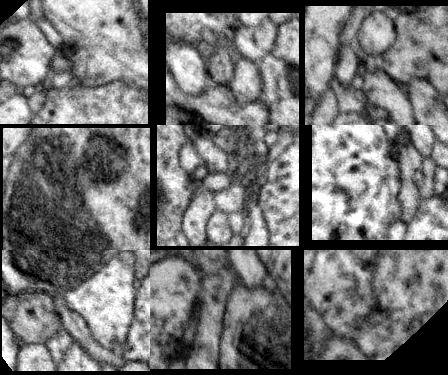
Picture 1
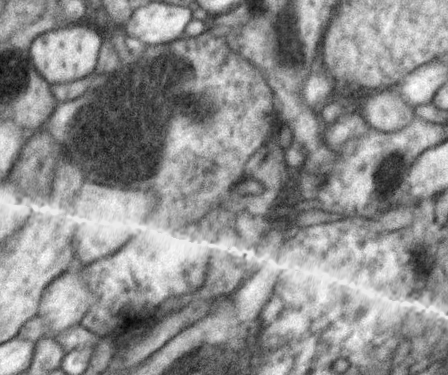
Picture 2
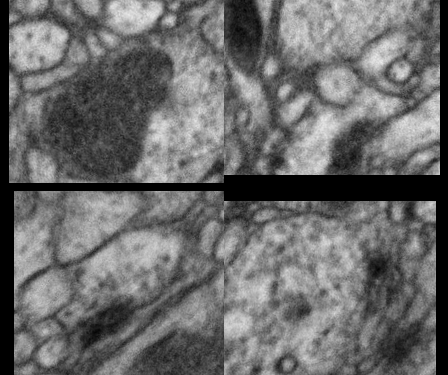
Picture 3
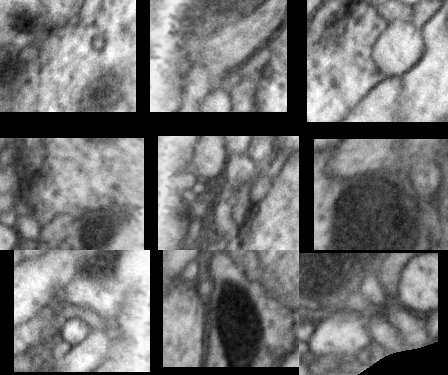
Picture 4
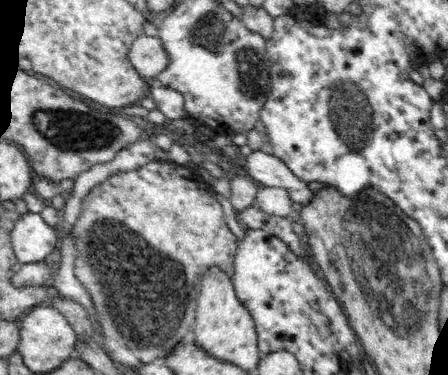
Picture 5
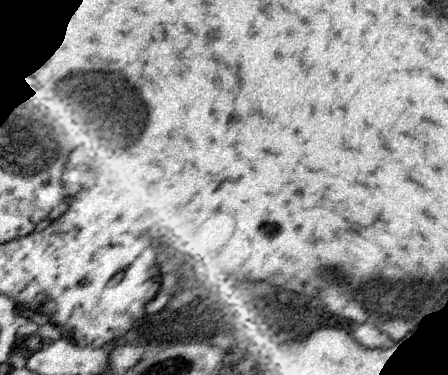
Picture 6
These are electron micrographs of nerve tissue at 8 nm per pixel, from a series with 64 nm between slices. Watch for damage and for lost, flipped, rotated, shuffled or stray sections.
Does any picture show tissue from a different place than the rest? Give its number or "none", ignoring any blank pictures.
6

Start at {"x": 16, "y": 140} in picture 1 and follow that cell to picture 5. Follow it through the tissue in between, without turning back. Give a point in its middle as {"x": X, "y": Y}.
{"x": 33, "y": 241}

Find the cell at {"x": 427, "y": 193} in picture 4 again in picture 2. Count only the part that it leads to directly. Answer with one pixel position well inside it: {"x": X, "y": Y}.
{"x": 69, "y": 178}

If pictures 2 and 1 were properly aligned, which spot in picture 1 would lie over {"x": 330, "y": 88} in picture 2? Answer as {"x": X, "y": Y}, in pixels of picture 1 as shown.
{"x": 197, "y": 58}

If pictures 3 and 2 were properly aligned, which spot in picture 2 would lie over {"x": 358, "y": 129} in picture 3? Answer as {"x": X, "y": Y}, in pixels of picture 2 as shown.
{"x": 398, "y": 156}

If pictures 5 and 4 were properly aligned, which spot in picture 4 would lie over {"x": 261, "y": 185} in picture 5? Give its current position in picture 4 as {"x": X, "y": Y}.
{"x": 226, "y": 159}

